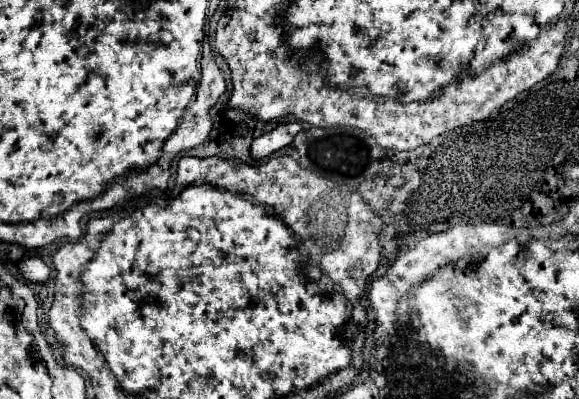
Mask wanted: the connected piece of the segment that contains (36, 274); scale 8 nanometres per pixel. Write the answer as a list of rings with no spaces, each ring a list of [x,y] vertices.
[[[38,257],[22,259],[22,261],[18,263],[18,271],[20,271],[26,279],[30,279],[30,281],[34,281],[34,283],[46,283],[48,277],[50,277],[50,267],[48,267],[42,259],[38,259]]]

